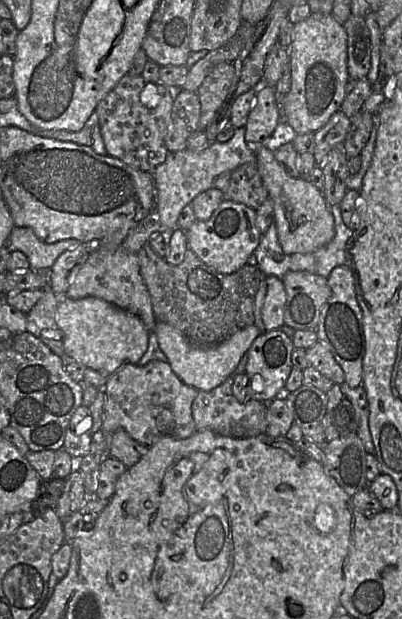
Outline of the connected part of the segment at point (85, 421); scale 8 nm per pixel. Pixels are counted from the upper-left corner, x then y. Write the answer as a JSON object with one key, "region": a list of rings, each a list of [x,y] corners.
{"region":[[[79,406],[67,427],[63,448],[75,459],[85,456],[94,439],[93,418],[87,406]]]}

